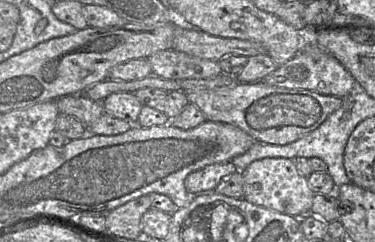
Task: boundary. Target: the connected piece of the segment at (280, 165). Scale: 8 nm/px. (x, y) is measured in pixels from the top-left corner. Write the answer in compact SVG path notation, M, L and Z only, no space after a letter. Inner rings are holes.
M264 158L256 160L242 171L242 175L243 199L246 201L297 218L302 218L310 214L315 193L310 189L307 178L301 175L297 170L294 159Z

